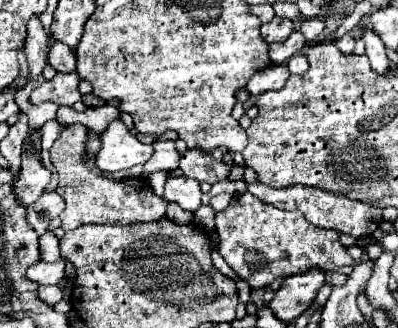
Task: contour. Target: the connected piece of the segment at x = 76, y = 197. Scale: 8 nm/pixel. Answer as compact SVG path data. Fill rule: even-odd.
M80 123L66 125L50 149L50 161L56 167L56 171L60 173L60 183L58 183L56 193L66 203L66 209L60 215L62 229L72 231L86 223L128 225L128 223L160 221L162 217L166 217L168 201L164 197L154 195L154 191L150 189L150 185L146 181L142 181L138 177L116 181L116 179L104 177L104 175L92 171L84 161L86 137L88 137L88 127L84 127Z

